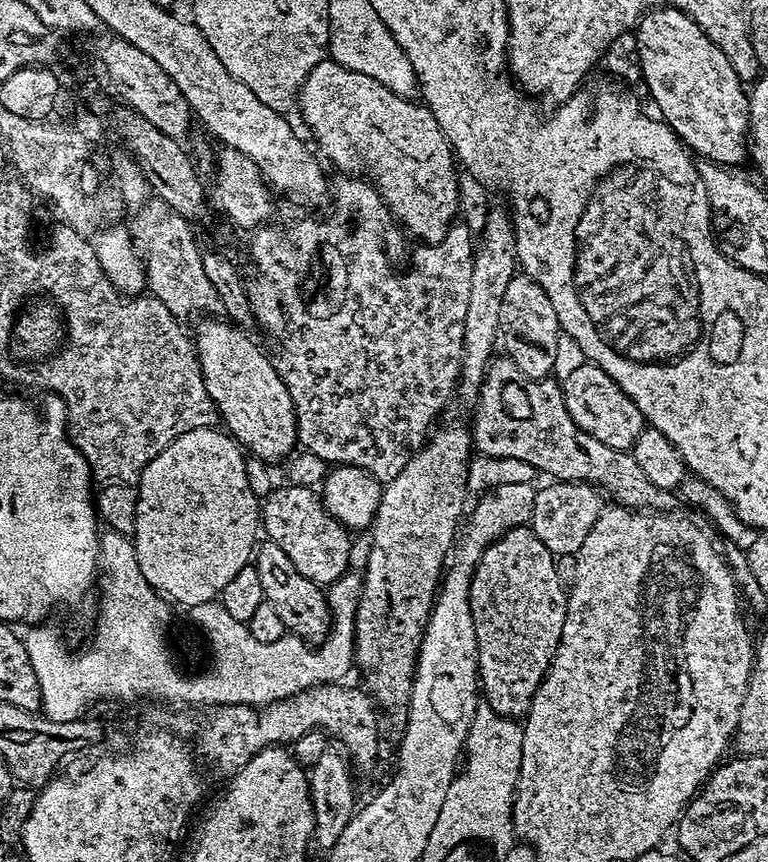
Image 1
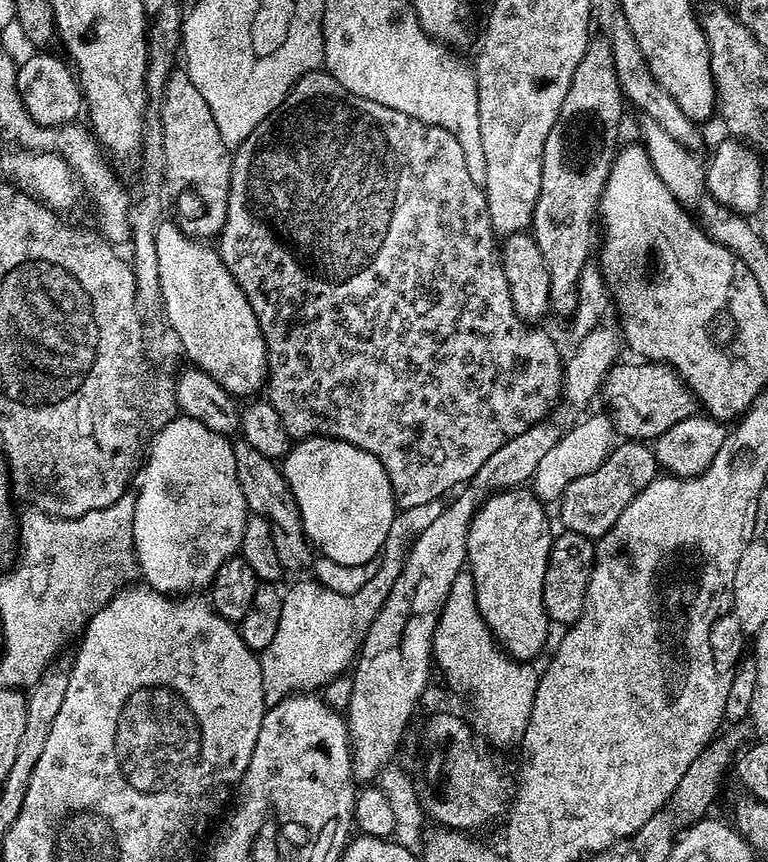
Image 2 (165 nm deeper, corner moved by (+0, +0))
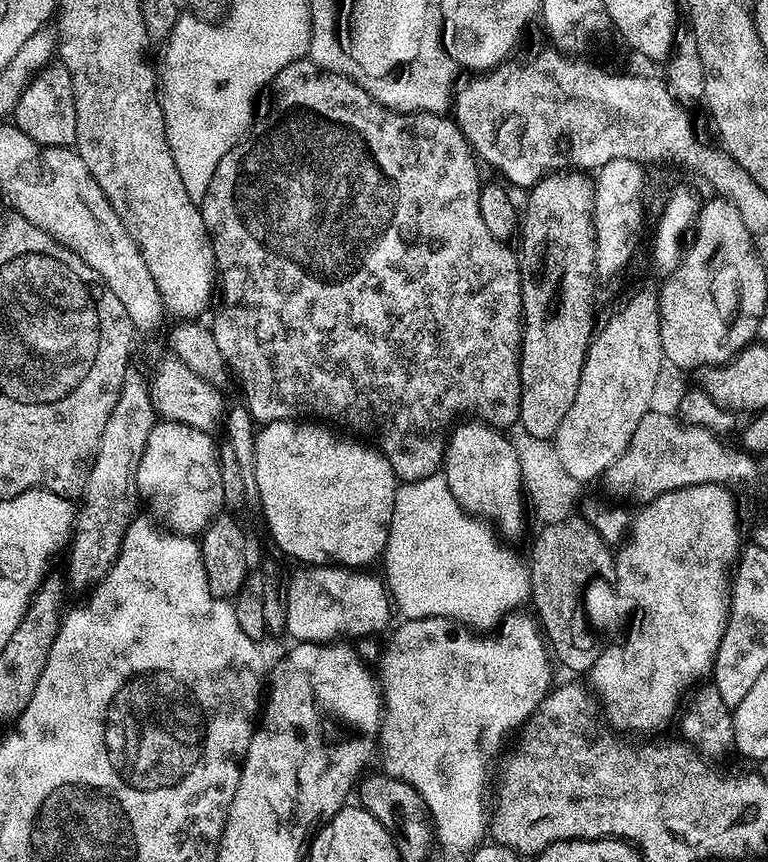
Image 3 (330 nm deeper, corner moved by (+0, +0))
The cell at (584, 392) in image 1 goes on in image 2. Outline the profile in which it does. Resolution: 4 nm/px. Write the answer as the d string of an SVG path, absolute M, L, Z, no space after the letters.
M617 362L604 376L602 398L613 429L632 442L652 442L670 426L697 415L698 401L687 384L667 364Z

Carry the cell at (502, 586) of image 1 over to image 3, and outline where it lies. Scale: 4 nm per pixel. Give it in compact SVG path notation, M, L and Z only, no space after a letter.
M479 422L461 423L448 439L442 475L450 486L450 494L454 494L469 516L487 522L501 537L523 534L524 506L526 510L523 474L518 454L503 431Z

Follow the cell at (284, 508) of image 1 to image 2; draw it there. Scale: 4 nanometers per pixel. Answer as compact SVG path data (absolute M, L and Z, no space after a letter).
M243 438L233 441L235 454L235 473L238 476L238 486L242 486L242 494L246 498L249 509L255 515L265 516L271 524L271 534L274 538L274 550L283 569L296 570L311 561L312 550L307 542L304 527L301 526L301 516L294 494L290 490L284 473L271 459L254 450Z

